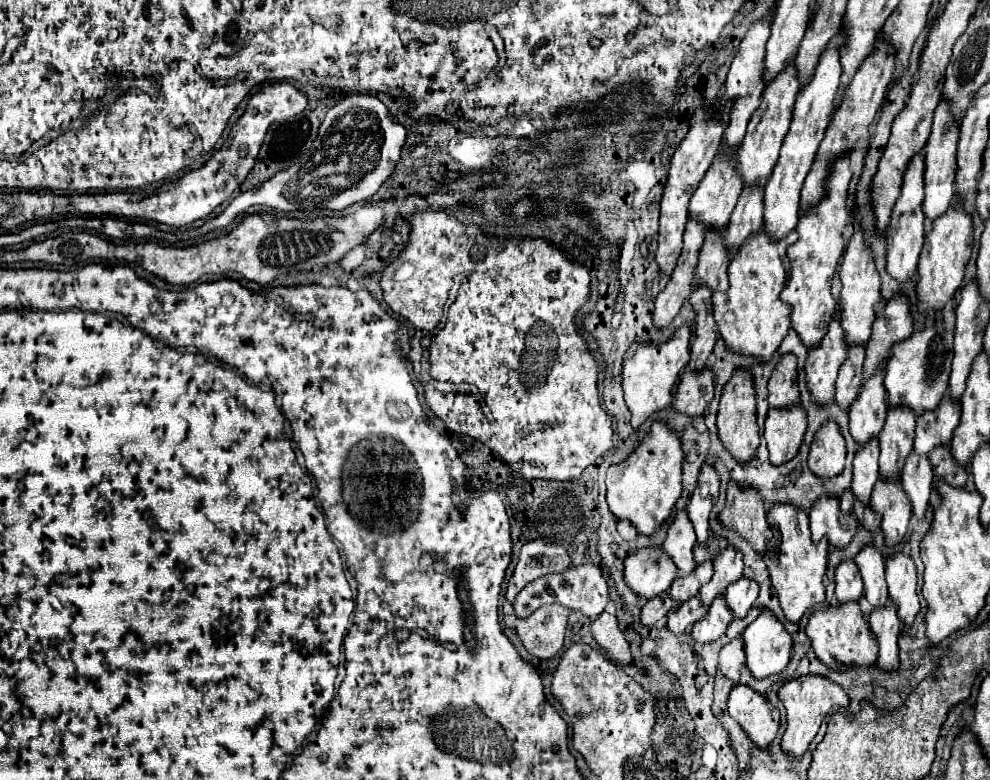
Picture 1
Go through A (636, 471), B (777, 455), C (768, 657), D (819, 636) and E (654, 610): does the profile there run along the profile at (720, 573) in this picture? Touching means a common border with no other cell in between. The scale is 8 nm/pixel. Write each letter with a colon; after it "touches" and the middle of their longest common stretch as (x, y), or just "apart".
A: apart
B: apart
C: apart
D: apart
E: apart

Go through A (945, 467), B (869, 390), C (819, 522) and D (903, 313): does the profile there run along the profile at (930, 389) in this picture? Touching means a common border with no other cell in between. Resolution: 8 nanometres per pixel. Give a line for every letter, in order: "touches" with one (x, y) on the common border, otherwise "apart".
A: apart
B: touches (884, 387)
C: apart
D: touches (896, 345)

